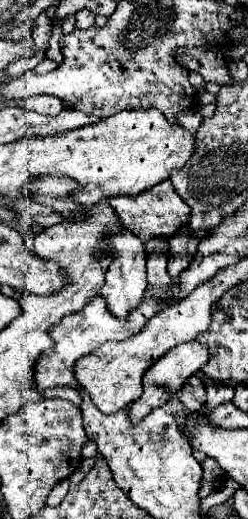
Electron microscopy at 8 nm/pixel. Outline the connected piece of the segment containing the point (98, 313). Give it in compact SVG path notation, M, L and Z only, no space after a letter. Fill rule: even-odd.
M147 290L145 292L145 304L141 308L137 308L137 312L133 312L133 316L129 316L129 320L117 320L115 316L109 316L109 310L105 308L105 298L95 296L81 312L65 316L65 320L61 320L59 324L49 328L49 336L55 340L55 346L51 350L45 350L39 356L37 366L35 366L35 376L33 376L33 388L37 392L45 392L47 388L55 388L55 386L77 386L77 382L73 380L73 366L75 366L77 358L97 350L107 340L131 338L161 308L163 306L157 300L153 300L153 296L149 296L149 290ZM79 318L81 318L81 322L79 322Z

